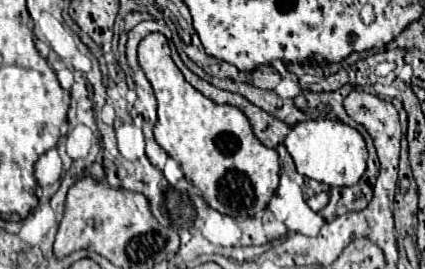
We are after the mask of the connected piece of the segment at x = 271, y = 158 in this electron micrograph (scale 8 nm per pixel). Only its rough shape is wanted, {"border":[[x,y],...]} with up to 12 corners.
{"border":[[165,35],[139,43],[155,139],[229,217],[263,211],[277,151],[185,81]]}

